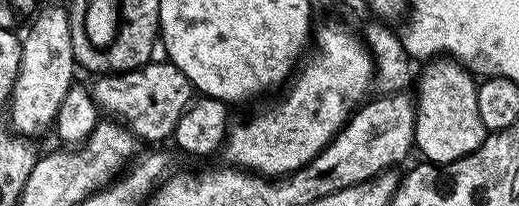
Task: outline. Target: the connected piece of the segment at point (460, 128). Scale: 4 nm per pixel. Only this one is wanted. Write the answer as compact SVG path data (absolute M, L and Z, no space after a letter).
M435 57L425 64L426 67L422 71L422 76L417 76L416 85L418 81L418 95L416 94L416 133L414 134L414 146L420 152L422 150L421 158L423 160L432 163L451 163L456 161L460 157L464 157L468 153L472 153L479 147L483 141L486 140L488 132L484 129L484 121L480 121L480 108L476 105L476 93L478 92L478 83L476 82L475 76L471 72L467 71L457 59L451 59L449 57Z

